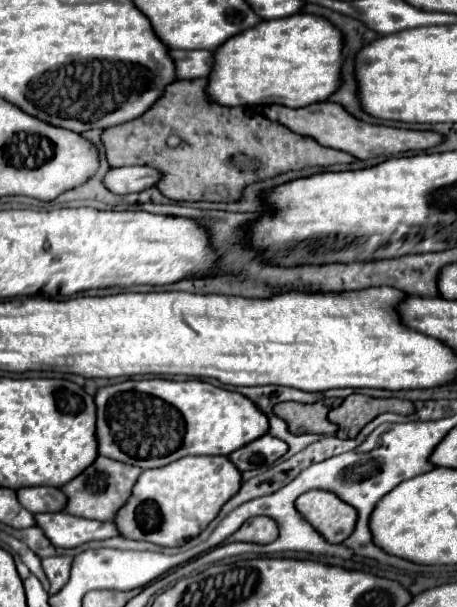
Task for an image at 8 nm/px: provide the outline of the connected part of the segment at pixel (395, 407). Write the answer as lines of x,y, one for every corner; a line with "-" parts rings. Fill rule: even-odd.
350,395
344,399
344,403
330,411
328,419
338,425
338,437
340,439
352,439
356,437
366,423
370,423
380,413
400,413
400,415
412,415
414,403
404,399
374,399
368,395

